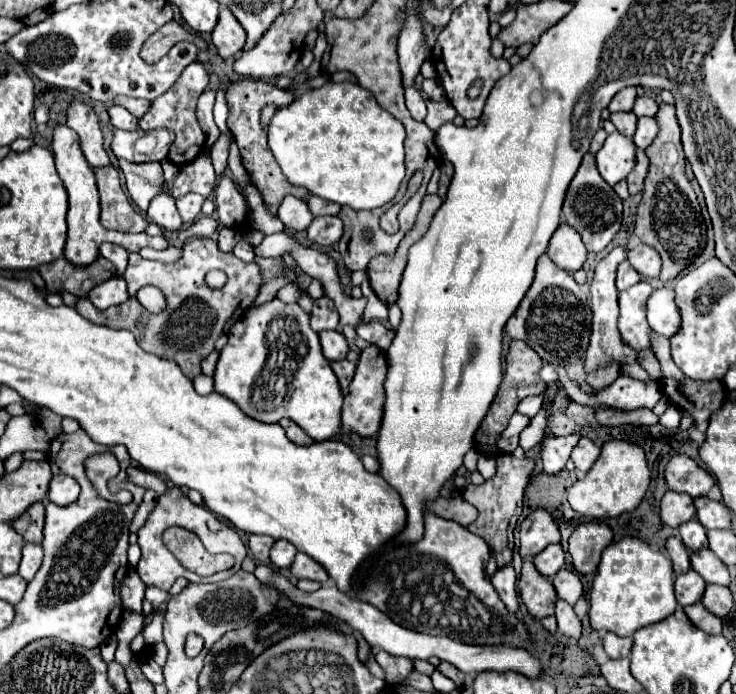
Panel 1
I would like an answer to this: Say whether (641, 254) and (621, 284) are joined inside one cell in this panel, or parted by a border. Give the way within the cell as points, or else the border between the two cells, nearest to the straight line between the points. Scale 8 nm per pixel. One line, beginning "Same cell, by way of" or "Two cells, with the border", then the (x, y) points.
Two cells, with the border (627, 258), (630, 265), (643, 277), (643, 280)

